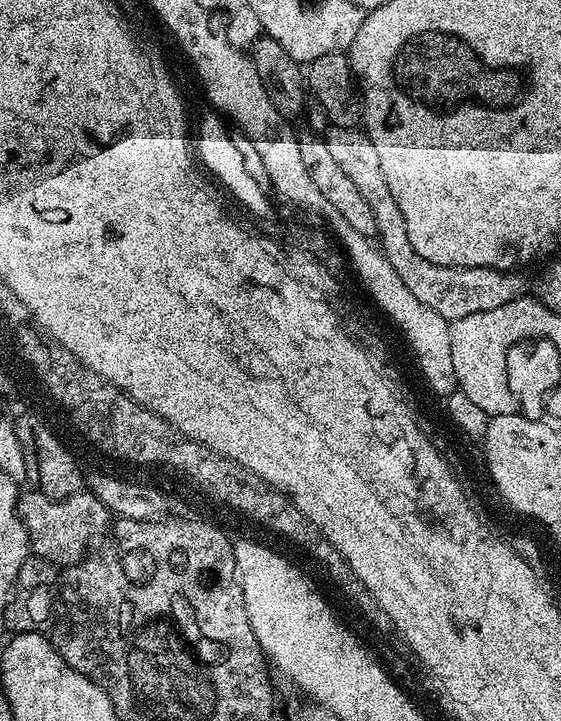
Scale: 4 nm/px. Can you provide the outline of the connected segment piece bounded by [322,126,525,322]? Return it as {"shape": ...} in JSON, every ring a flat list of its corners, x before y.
{"shape":[[329,127,322,139,334,154,338,166,346,170,346,174,354,182,373,211,376,219,376,230,379,243,382,245,384,257,394,266,394,274,402,278,402,286,422,302,422,306,430,306,434,314,442,314,442,318,455,322,470,314,478,314,482,310,494,310,494,306,504,306,510,300,516,300,525,291,521,273,516,270,498,272,494,268,451,268,438,266,434,262,426,262,410,246,410,238,406,238,406,226,402,222,402,214,386,186,386,178,382,178,382,166,378,166,378,153,363,131,355,127]]}

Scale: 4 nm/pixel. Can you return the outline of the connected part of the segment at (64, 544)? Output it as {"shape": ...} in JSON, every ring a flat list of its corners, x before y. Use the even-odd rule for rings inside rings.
{"shape":[[81,490,64,500,51,500,44,492,31,491,21,491,16,502,16,515,28,535,31,555,41,556,57,566,76,564,89,551,88,543,99,541,109,531,109,510,92,492]]}

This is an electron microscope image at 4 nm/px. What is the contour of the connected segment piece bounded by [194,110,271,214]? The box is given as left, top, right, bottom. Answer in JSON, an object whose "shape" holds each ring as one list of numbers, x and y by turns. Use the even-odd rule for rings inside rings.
{"shape":[[207,110,198,122,198,132,194,134,194,148,197,157,203,164,213,173,210,173,224,188,225,191,233,198,246,202,248,206,252,206,258,214,266,214,266,205,271,202,267,185,256,178,253,170,256,172,263,171,262,160,258,156,258,152,254,149,254,144,241,134,239,129,231,128,229,123,214,110]]}

